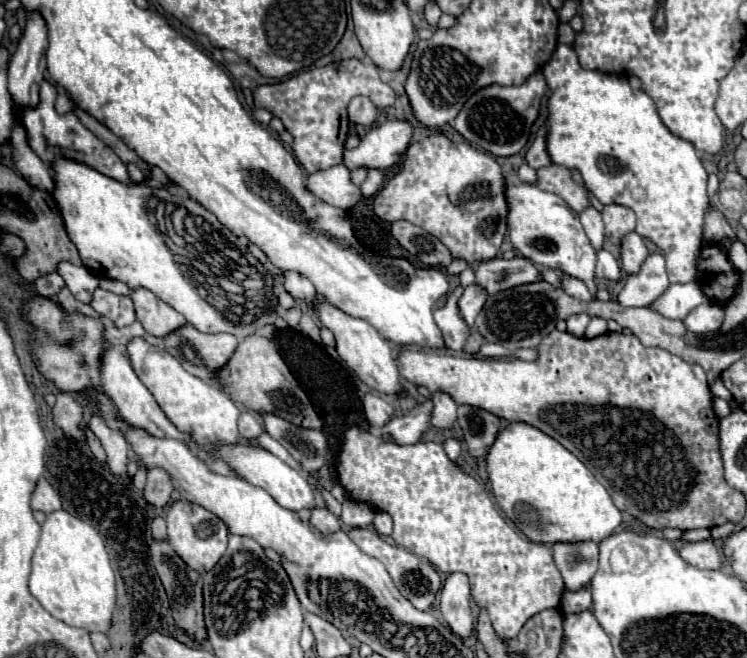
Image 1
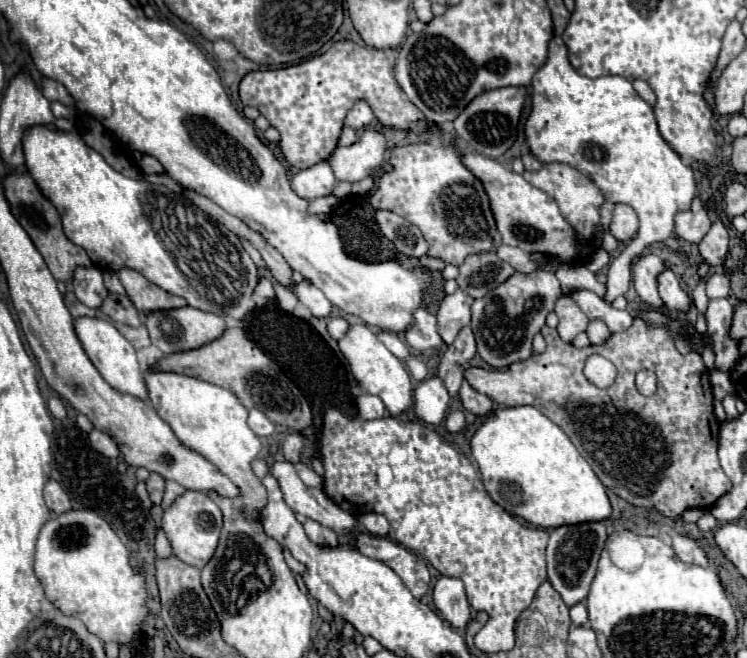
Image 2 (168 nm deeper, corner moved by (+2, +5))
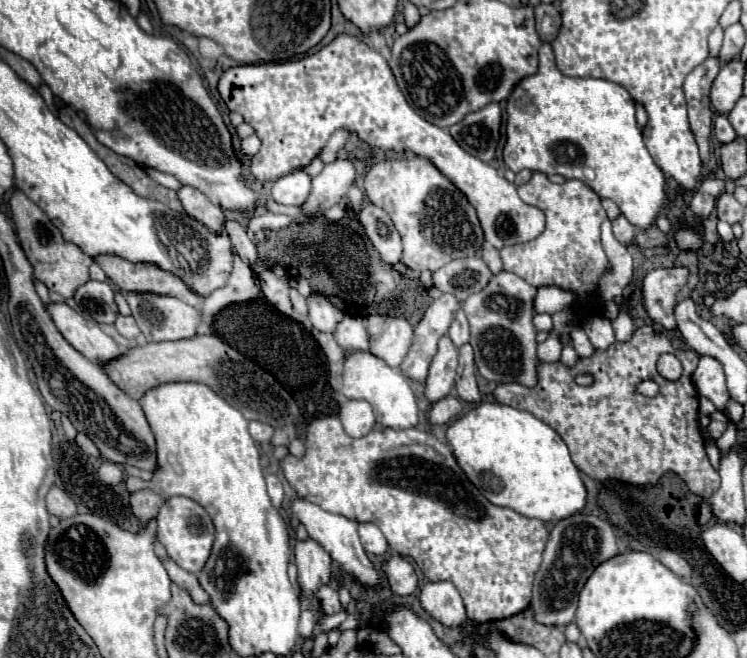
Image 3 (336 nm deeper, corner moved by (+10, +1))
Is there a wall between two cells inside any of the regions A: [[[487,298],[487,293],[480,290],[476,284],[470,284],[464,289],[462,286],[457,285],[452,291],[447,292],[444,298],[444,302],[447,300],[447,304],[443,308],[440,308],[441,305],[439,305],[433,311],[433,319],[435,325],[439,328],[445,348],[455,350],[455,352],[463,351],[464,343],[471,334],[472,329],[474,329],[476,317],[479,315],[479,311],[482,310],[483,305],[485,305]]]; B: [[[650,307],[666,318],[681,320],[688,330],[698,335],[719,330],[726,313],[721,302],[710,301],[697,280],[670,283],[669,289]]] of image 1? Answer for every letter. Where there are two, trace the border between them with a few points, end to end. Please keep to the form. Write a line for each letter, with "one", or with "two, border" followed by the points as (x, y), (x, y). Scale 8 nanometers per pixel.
A: two, border (464, 289), (457, 300), (456, 306), (460, 317), (471, 329)
B: two, border (710, 302), (697, 305), (682, 321)

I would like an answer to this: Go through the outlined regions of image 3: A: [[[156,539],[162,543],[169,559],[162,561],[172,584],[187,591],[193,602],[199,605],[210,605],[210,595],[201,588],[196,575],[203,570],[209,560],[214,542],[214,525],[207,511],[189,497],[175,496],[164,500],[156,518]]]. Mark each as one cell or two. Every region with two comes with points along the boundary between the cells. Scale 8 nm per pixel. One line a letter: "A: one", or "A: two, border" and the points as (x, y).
A: two, border (169, 559), (174, 560), (195, 575)

